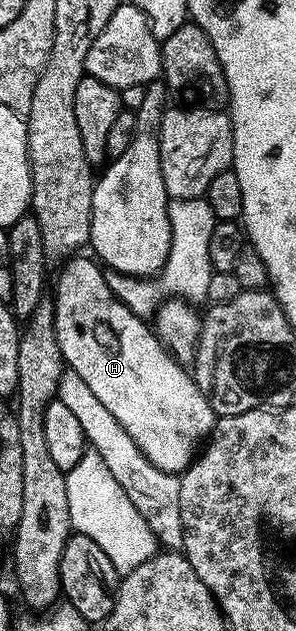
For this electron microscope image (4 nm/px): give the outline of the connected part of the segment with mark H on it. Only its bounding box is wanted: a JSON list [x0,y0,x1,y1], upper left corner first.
[52,256,216,475]

